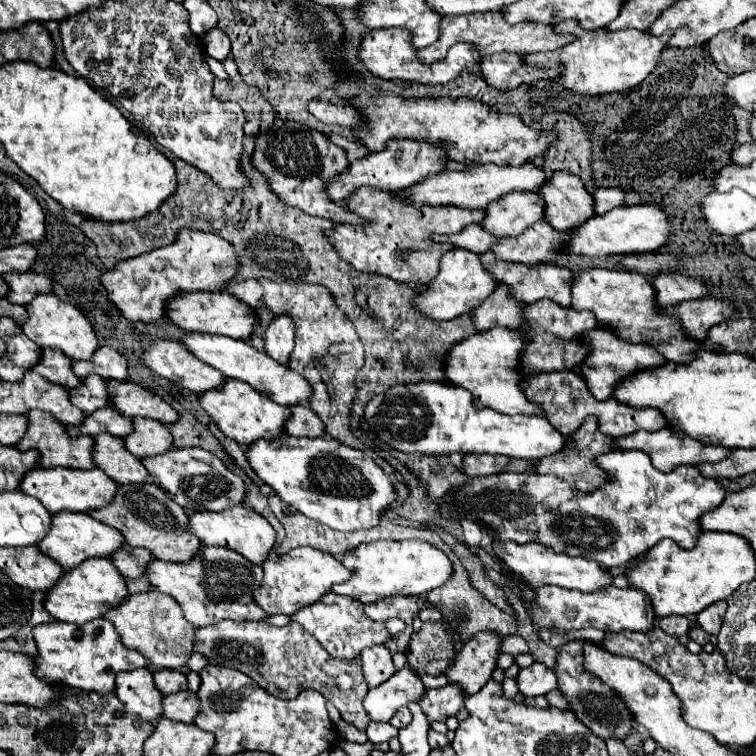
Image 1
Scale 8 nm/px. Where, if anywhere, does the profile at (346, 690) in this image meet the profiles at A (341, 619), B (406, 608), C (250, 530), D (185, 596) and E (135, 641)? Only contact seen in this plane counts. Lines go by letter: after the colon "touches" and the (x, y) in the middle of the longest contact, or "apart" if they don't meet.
A: touches (320, 643)
B: apart
C: apart
D: touches (231, 620)
E: touches (194, 639)

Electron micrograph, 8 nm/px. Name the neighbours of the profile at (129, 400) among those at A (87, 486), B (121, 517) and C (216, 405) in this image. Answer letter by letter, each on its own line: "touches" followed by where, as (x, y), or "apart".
A: apart
B: apart
C: apart

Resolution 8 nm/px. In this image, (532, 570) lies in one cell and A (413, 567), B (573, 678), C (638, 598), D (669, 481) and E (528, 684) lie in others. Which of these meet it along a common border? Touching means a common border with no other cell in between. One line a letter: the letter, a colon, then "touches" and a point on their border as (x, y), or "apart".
A: apart
B: apart
C: touches (572, 588)
D: touches (571, 554)
E: apart

